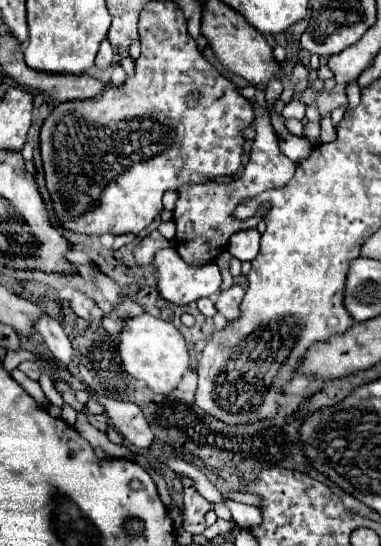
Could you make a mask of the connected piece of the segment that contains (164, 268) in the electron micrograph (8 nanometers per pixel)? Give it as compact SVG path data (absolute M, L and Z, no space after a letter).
M174 248L160 250L154 262L158 270L158 290L160 296L174 304L190 304L204 296L214 296L220 292L222 276L218 264L190 266L176 254Z

